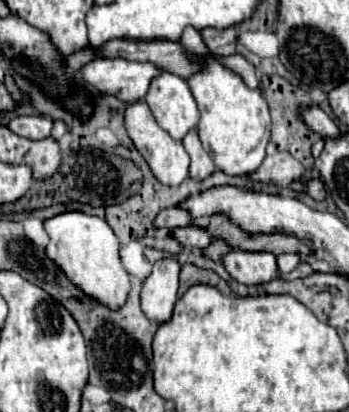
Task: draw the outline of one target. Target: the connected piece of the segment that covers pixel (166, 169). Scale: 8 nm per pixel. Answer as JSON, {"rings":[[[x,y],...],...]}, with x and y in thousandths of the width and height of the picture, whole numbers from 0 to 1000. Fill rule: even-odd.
{"rings":[[[375,250],[364,260],[358,308],[364,308],[364,323],[370,323],[375,342],[387,347],[393,367],[415,381],[415,391],[438,410],[438,425],[450,430],[450,439],[461,439],[467,449],[496,449],[501,454],[542,430],[542,376],[524,362],[524,347],[507,347],[496,333],[484,333],[484,323],[473,323],[450,303],[433,265],[415,250]]]}

